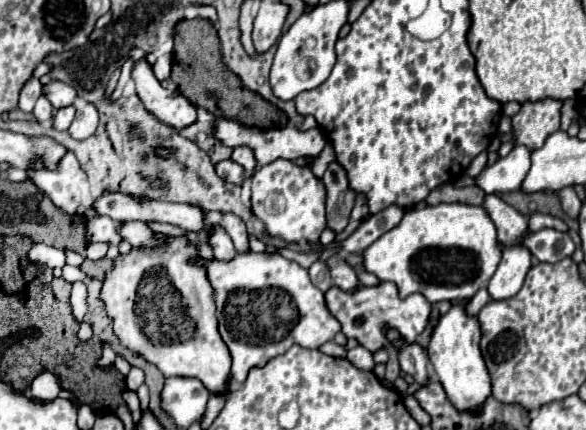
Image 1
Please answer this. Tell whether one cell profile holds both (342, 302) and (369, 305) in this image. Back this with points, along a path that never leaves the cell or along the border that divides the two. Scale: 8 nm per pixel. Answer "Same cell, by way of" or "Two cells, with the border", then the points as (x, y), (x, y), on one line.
Same cell, by way of (346, 297), (349, 309)

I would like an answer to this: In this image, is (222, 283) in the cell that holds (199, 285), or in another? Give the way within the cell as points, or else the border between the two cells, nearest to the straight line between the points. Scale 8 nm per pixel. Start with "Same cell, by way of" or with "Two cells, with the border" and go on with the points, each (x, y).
Two cells, with the border (198, 255), (193, 257), (190, 262), (193, 265), (203, 266), (207, 279), (209, 279), (211, 287), (214, 289), (218, 330), (223, 338)

